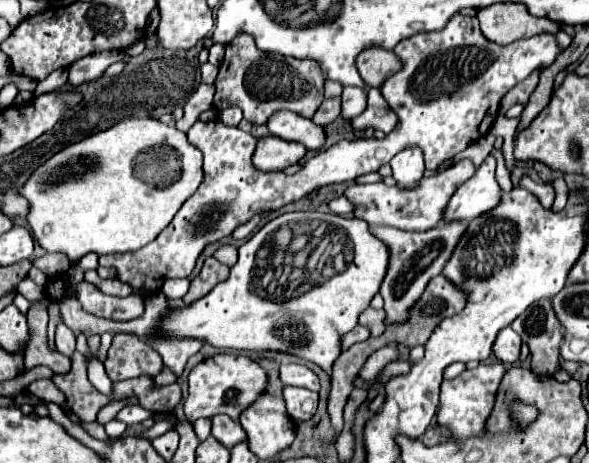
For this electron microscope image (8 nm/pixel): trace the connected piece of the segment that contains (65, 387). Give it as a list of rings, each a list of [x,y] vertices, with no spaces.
[[[78,351],[72,355],[72,369],[66,375],[54,375],[52,381],[60,391],[66,395],[66,407],[68,411],[76,413],[82,421],[96,421],[96,413],[110,403],[106,395],[94,389],[94,385],[88,381],[86,375],[88,359],[80,355]]]

